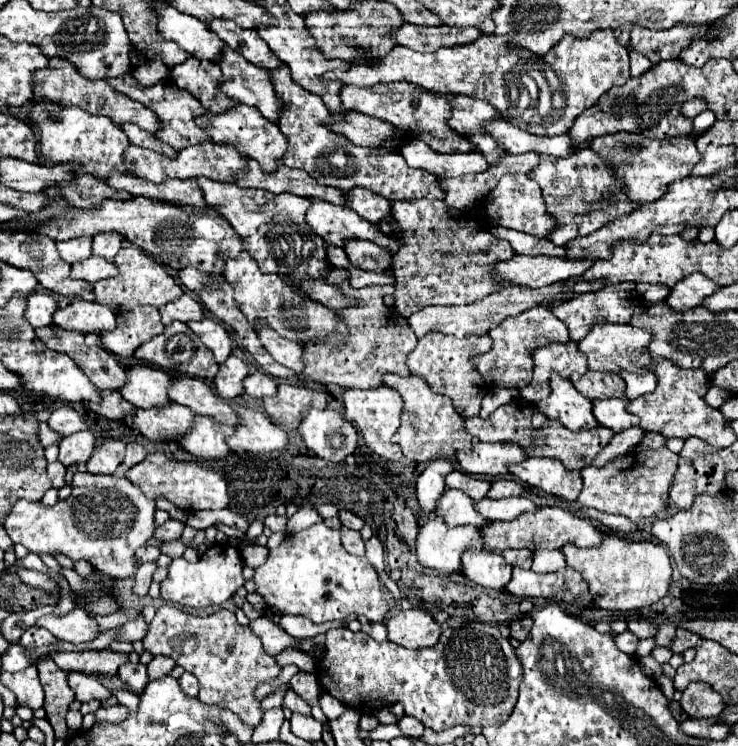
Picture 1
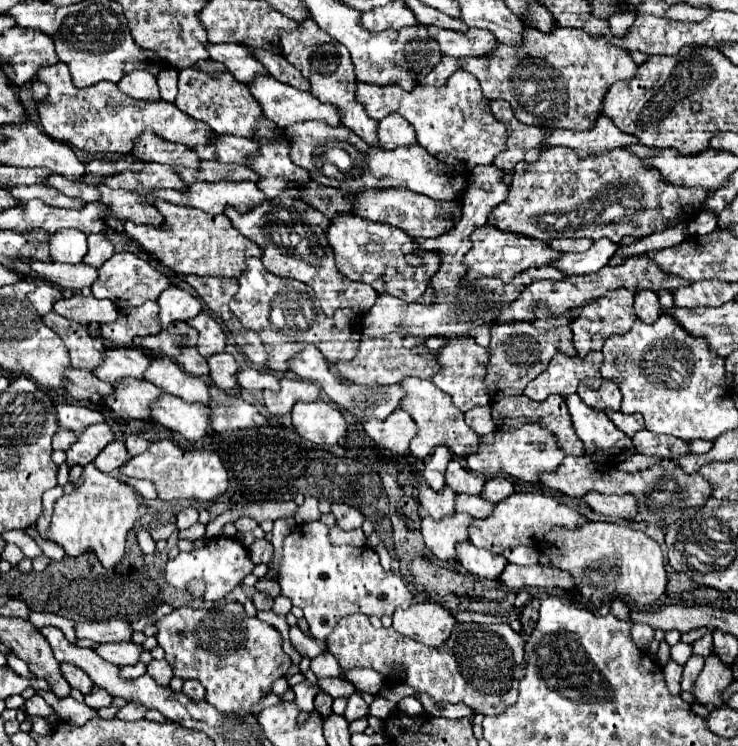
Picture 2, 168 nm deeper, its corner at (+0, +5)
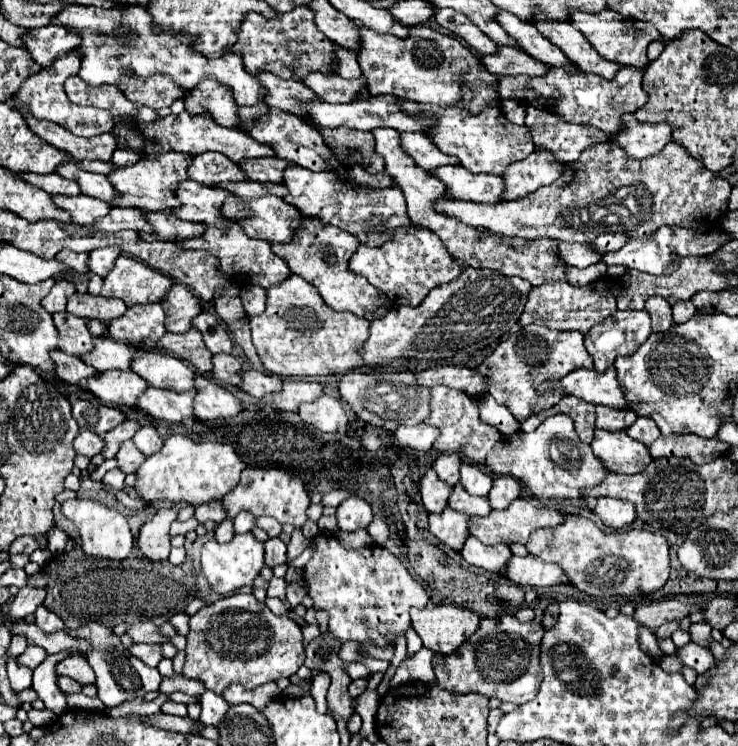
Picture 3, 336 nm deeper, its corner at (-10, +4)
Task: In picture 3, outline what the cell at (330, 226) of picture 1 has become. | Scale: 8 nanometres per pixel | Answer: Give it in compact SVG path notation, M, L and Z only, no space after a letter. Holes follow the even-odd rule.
M412 225L394 229L390 241L386 241L378 249L360 245L358 251L350 257L350 271L364 275L368 283L384 291L384 295L392 301L392 305L418 307L432 287L454 281L460 275L460 265L446 251L438 235L434 235L430 229Z

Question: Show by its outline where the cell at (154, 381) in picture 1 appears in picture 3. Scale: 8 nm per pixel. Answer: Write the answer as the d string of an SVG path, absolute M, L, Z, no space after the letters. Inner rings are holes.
M96 337L94 339L94 355L86 357L86 363L94 367L98 373L120 369L130 371L134 359L134 349L126 343L118 343L110 337Z

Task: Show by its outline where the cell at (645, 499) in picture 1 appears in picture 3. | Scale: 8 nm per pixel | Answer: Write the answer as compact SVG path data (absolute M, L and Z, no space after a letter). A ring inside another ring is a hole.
M610 497L598 499L594 513L602 519L604 525L608 525L612 529L622 529L636 519L634 503L626 503L626 501L610 499Z

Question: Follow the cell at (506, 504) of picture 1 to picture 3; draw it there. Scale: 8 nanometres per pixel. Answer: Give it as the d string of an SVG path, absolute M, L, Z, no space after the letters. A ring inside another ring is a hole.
M460 485L454 487L452 495L450 495L450 503L448 503L454 511L458 513L464 513L464 515L480 515L480 517L486 517L492 509L490 509L490 503L488 503L488 497L474 497L474 495L468 495Z

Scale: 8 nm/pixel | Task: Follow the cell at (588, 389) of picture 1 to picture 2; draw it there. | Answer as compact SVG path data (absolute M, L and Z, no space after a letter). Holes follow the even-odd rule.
M602 380L602 386L598 390L590 390L586 384L582 384L578 388L578 396L584 400L584 404L588 404L594 410L620 410L620 402L622 402L622 394L616 388L614 382L610 380Z

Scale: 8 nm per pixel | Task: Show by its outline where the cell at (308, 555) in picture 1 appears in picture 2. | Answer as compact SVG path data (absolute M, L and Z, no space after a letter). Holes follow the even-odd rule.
M318 520L304 524L304 534L294 530L284 540L284 556L276 568L276 580L282 594L304 610L310 634L318 640L326 640L344 616L366 614L382 618L394 614L396 608L410 606L414 600L404 580L392 570L386 572L370 546L334 546L328 538L328 526Z

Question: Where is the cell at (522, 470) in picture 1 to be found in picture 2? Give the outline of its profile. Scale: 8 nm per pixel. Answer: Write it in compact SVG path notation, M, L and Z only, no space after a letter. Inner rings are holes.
M566 456L560 468L552 474L540 474L540 480L544 486L558 490L572 498L582 498L584 494L596 490L600 494L634 494L636 506L638 506L638 520L646 524L654 524L660 528L670 526L680 518L682 510L704 506L704 502L712 496L712 486L706 478L702 478L698 472L686 474L672 458L664 458L658 464L642 470L642 472L622 472L612 466L600 466L588 456Z

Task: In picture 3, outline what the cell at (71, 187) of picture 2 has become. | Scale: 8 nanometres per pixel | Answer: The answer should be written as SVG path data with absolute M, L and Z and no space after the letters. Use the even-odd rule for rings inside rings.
M162 153L162 155L148 155L142 157L134 165L116 167L112 173L108 173L108 179L112 181L112 187L120 193L112 202L113 207L136 207L146 211L166 211L172 207L178 207L178 199L174 195L180 181L186 179L186 163L190 163L190 155L178 155L178 153Z

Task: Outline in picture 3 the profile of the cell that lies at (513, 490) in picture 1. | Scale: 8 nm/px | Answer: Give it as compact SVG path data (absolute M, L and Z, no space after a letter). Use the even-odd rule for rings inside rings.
M494 477L494 485L488 493L492 509L506 509L520 495L520 483L514 477Z

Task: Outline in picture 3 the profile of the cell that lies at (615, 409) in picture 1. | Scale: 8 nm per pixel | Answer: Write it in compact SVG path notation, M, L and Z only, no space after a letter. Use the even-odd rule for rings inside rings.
M638 417L638 419L626 429L626 433L628 433L632 439L636 439L636 441L640 441L640 443L644 443L644 445L650 445L652 441L656 441L656 439L660 437L660 429L656 427L654 419L650 419L650 417Z

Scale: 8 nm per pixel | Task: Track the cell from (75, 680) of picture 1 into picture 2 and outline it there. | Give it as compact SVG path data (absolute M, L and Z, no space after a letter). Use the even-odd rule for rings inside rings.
M62 664L60 670L62 670L62 674L66 676L66 680L68 680L68 684L72 688L78 688L82 694L88 694L92 690L94 684L90 682L88 674L84 674L84 670L80 670L80 668L72 666L72 664Z

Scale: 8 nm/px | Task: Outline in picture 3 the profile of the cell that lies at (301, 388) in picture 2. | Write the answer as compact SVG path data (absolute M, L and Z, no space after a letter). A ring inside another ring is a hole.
M286 379L282 391L274 393L274 403L282 411L298 411L298 405L304 401L314 401L322 395L322 385L314 381L296 381Z

